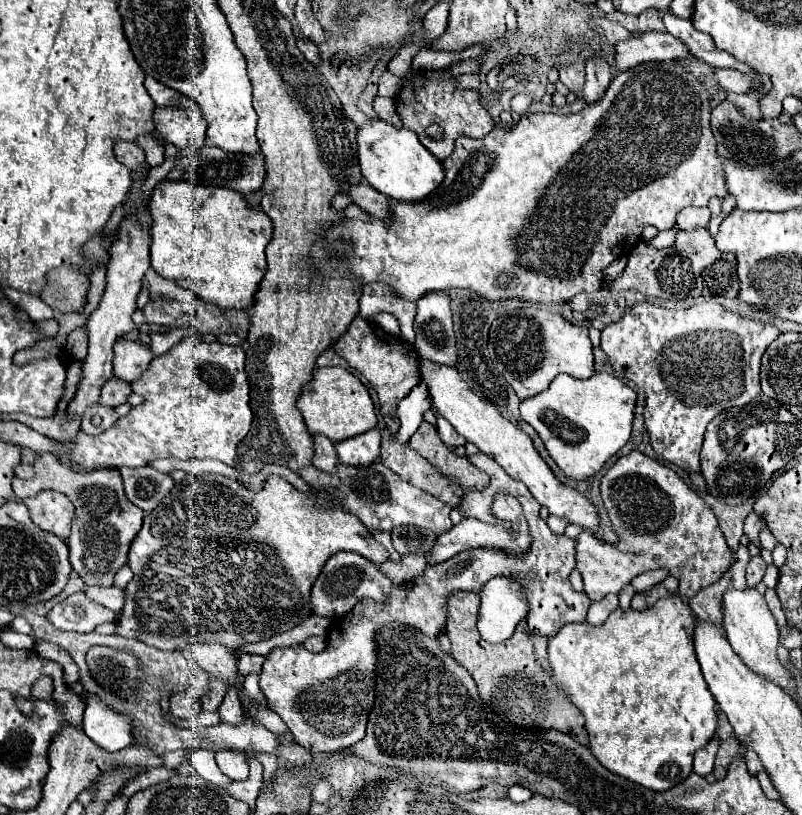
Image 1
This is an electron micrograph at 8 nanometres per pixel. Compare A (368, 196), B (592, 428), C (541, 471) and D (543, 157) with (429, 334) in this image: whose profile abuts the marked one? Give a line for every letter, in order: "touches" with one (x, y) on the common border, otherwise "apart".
A: apart
B: apart
C: touches (436, 362)
D: touches (426, 294)

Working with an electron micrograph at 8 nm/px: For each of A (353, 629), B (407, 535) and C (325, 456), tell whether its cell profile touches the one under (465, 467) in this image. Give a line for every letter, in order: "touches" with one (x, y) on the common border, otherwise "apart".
A: touches (480, 471)
B: apart
C: apart

